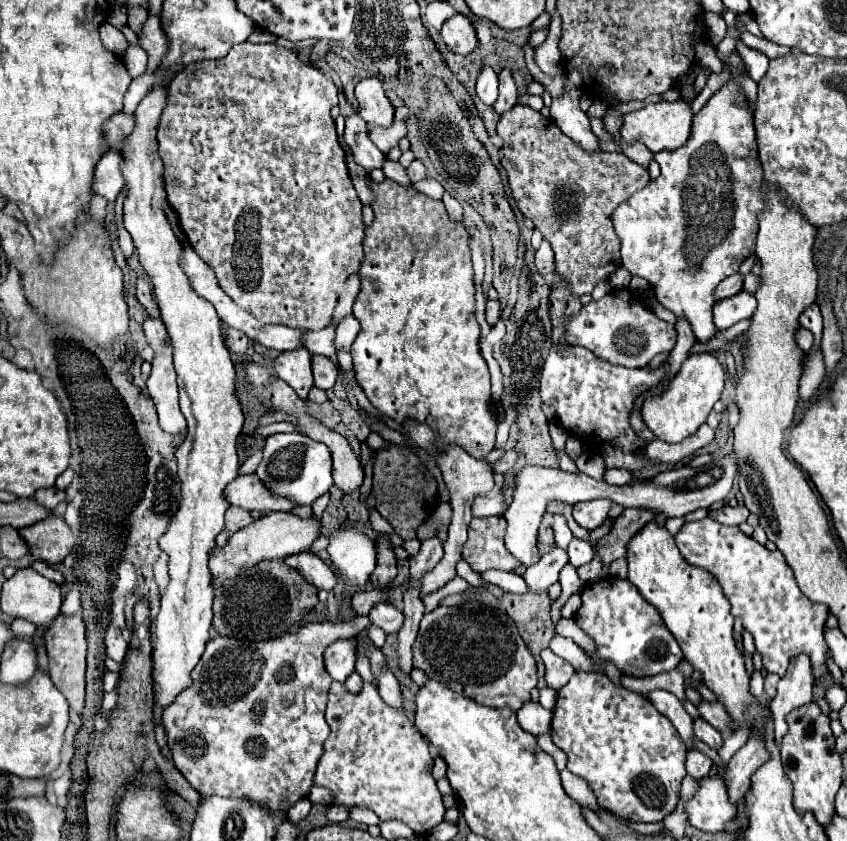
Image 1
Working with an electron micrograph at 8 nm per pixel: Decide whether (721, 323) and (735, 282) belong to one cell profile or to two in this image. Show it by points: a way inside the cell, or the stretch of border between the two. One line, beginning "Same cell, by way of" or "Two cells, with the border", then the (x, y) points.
Two cells, with the border (715, 301), (721, 301), (727, 299), (728, 297), (733, 297), (734, 295), (736, 295), (736, 293), (739, 293), (743, 288)

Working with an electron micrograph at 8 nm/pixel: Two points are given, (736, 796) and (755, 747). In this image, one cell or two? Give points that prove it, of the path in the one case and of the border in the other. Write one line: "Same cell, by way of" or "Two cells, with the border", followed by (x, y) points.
Same cell, by way of (738, 768)

